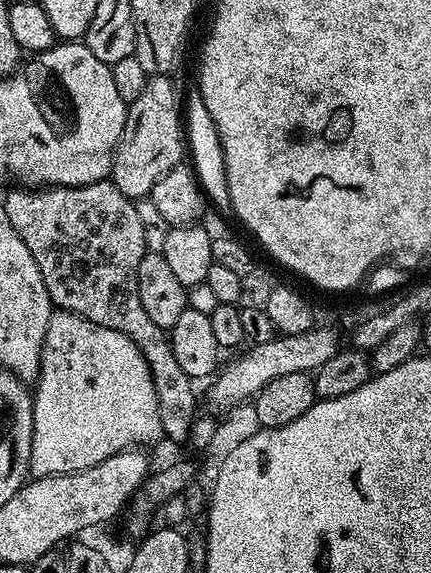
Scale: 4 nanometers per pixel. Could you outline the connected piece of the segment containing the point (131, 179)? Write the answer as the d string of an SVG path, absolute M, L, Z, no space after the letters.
M154 75L147 80L144 91L140 91L140 96L135 101L129 102L126 111L126 122L124 131L118 140L118 146L114 152L114 162L110 168L110 177L115 187L117 187L125 197L131 199L149 198L152 187L172 167L176 167L184 157L184 105L178 102L178 89L170 82L171 78L166 75Z

